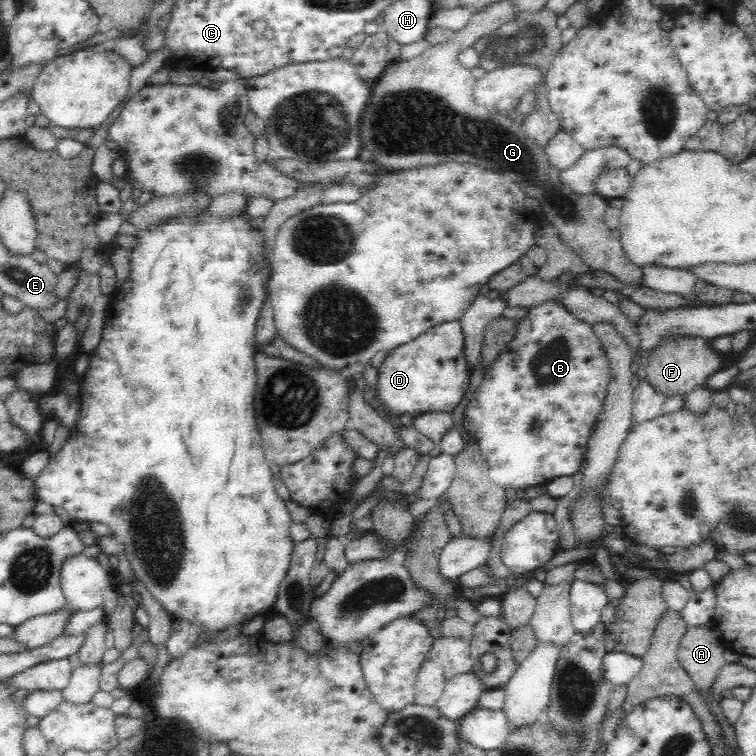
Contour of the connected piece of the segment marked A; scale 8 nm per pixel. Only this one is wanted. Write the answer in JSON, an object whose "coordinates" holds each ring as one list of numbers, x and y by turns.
{"coordinates":[[708,623,700,628,687,628,679,643,680,666,685,668,696,689,708,690,725,663,721,634]]}

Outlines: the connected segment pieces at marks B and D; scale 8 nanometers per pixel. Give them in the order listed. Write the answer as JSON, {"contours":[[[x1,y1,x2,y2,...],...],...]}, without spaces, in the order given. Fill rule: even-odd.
{"contours":[[[552,300,552,302,544,302,540,306,530,308,529,315,516,320,516,323,518,323,518,335,516,339,504,353,500,354,500,358,494,362,494,366,488,370,488,374,484,375,480,386,470,399,464,413,465,429,469,434,472,434,472,437,476,437,482,456,489,464,490,473,488,476,494,485,504,490,523,490,536,485,544,485,558,476,571,476,582,468,588,440,592,436,592,430,594,430,596,420,603,409,608,390,608,382,612,378,612,367,610,366,610,361,608,361,608,355,606,354,606,350,603,349,602,342,594,335,591,324,576,318,557,302,553,302]],[[461,321,444,322,424,332,419,338,387,352,383,365,378,370,379,400,387,409,396,414,409,414,414,416,429,410,446,411,451,413,460,402,464,391,468,387,470,374,465,370,463,361,464,335,462,335]]]}

